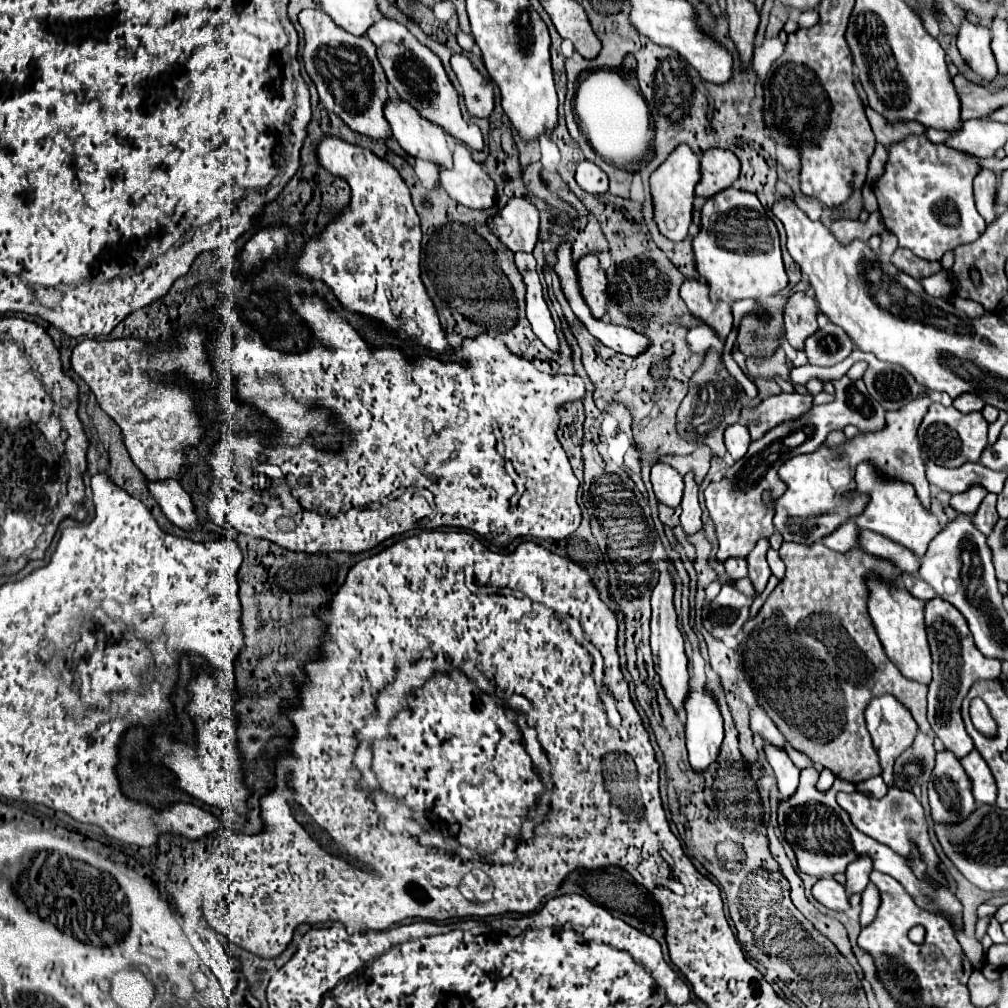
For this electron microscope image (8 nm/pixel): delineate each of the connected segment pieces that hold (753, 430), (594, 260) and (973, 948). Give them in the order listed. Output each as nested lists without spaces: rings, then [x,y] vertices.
[[[780,393],[774,397],[768,397],[758,407],[744,409],[742,417],[748,421],[748,429],[752,439],[760,439],[766,431],[774,429],[786,419],[798,419],[812,407],[812,395],[800,395],[800,393]]]
[[[594,253],[584,255],[578,261],[578,279],[582,297],[588,303],[590,311],[596,319],[606,317],[606,289],[608,289],[608,277],[604,269],[600,267],[600,261]]]
[[[960,927],[956,933],[958,933],[958,935],[956,935],[956,939],[958,939],[958,943],[962,945],[962,949],[964,949],[966,957],[972,961],[972,965],[974,965],[974,967],[978,967],[978,963],[980,963],[980,961],[982,961],[982,957],[984,957],[984,953],[982,953],[982,943],[978,943],[978,941],[966,941],[964,927]]]

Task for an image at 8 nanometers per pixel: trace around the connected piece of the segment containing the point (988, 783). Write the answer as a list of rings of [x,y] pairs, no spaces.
[[[974,749],[970,755],[966,755],[964,759],[960,759],[962,767],[966,769],[966,773],[972,779],[972,793],[976,803],[984,803],[984,805],[996,805],[996,795],[998,789],[994,785],[994,777],[986,765],[986,761],[982,761],[982,757],[978,757],[978,751]]]

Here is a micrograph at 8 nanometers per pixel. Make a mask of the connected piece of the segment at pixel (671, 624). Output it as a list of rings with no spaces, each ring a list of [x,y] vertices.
[[[662,571],[656,587],[652,589],[652,623],[650,623],[650,627],[652,627],[650,645],[652,645],[656,673],[662,679],[668,701],[672,703],[672,707],[678,713],[682,713],[684,699],[688,695],[688,671],[686,671],[686,655],[684,655],[684,637],[678,627],[678,613],[674,609],[674,581],[672,581],[670,571]]]

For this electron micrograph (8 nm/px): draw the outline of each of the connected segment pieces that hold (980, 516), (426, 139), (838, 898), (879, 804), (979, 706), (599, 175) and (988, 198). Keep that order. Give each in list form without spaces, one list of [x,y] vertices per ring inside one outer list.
[[[988,493],[984,497],[984,501],[980,503],[978,511],[974,513],[972,517],[972,523],[982,529],[982,533],[990,533],[990,529],[994,527],[994,523],[998,521],[998,513],[996,513],[996,495],[994,493]]]
[[[388,101],[386,121],[390,123],[392,135],[406,155],[420,157],[446,169],[452,167],[450,135],[442,133],[438,125],[430,125],[430,121],[418,117],[416,109],[410,109],[410,105],[406,105],[404,101]]]
[[[820,879],[814,887],[812,887],[814,897],[828,909],[834,911],[848,911],[850,909],[850,895],[846,893],[846,887],[840,885],[836,879]]]
[[[890,789],[882,799],[874,799],[874,797],[854,791],[854,793],[838,793],[836,799],[838,799],[838,805],[850,815],[850,821],[854,823],[854,827],[858,831],[888,845],[894,853],[898,853],[902,857],[908,857],[910,847],[916,845],[922,859],[928,863],[928,869],[938,869],[940,859],[928,837],[928,823],[924,819],[924,809],[912,793],[900,791],[900,789]]]
[[[974,699],[970,703],[970,717],[972,717],[972,723],[978,733],[982,733],[986,737],[996,737],[996,733],[998,733],[996,721],[992,719],[992,715],[982,699]]]
[[[582,161],[578,165],[576,181],[578,181],[578,185],[584,191],[588,191],[592,195],[602,195],[602,193],[608,191],[608,177],[606,177],[606,173],[598,165],[594,165],[592,161]]]
[[[982,169],[974,179],[974,199],[976,209],[986,223],[996,219],[996,175],[988,169]]]

